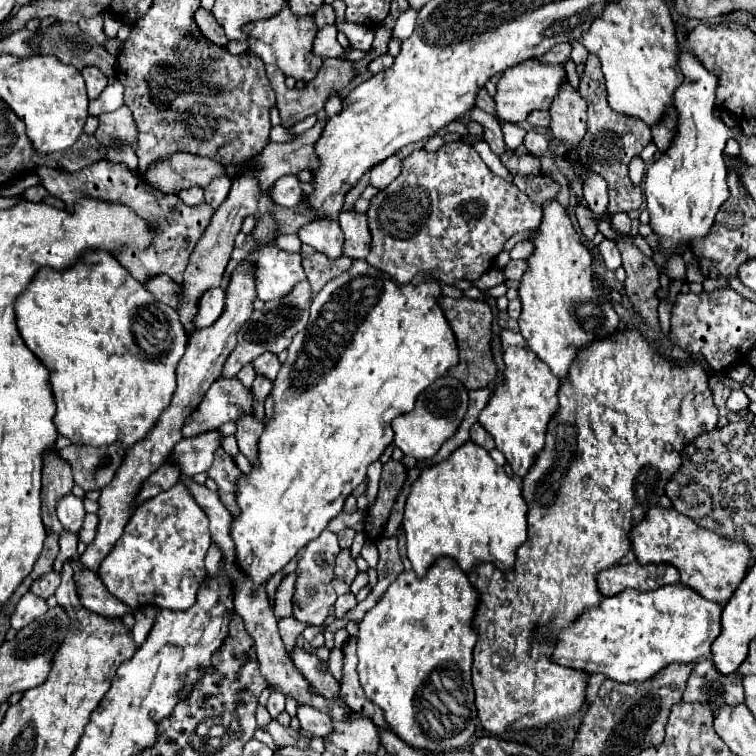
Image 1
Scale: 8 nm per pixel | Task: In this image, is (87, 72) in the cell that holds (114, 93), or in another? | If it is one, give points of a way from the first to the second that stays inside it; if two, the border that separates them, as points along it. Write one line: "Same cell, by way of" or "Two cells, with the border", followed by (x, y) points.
Two cells, with the border (89, 100), (96, 100), (100, 96), (100, 93), (102, 93), (102, 91), (104, 91), (104, 89), (106, 88), (108, 77)

